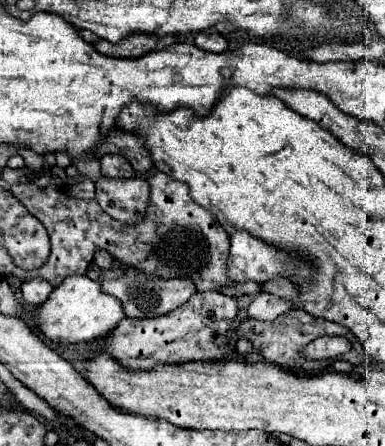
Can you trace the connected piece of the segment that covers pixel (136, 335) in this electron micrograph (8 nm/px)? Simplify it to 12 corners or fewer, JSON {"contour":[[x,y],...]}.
{"contour":[[197,292],[159,318],[123,318],[105,352],[147,362],[229,354],[237,300]]}

